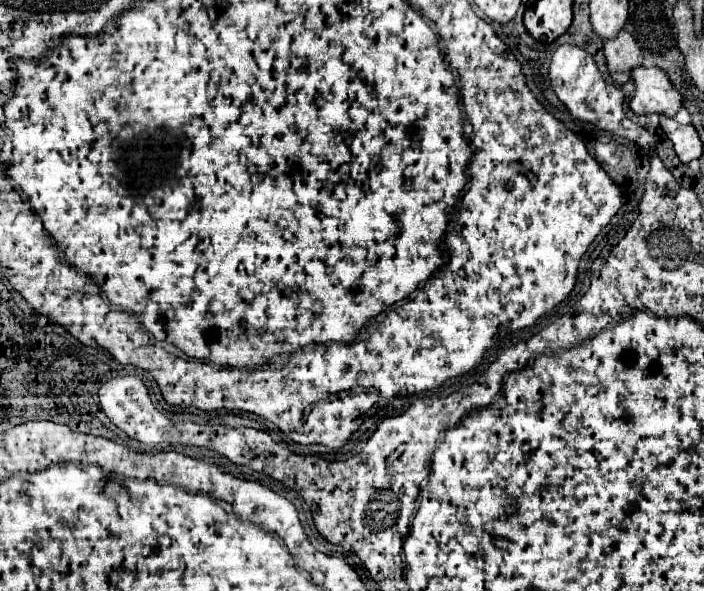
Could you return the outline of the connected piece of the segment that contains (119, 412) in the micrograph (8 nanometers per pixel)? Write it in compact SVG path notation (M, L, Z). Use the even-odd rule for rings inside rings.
M116 376L112 380L108 380L106 384L102 384L100 392L100 406L104 410L104 414L120 428L124 430L130 438L142 442L142 444L160 444L164 442L164 416L154 408L152 400L148 398L148 390L144 386L144 382L138 376ZM114 392L118 392L114 396Z

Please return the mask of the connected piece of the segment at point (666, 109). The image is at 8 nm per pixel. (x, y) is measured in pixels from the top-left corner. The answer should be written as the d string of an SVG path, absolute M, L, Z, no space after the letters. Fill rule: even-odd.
M636 66L632 68L632 82L636 86L634 96L630 100L630 108L634 114L664 114L674 116L682 106L682 96L674 90L666 72L652 66Z

